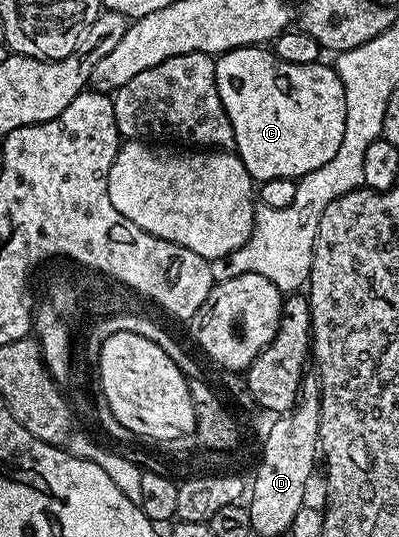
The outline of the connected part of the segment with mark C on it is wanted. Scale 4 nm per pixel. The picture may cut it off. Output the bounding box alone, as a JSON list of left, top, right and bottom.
[215,45,345,182]

